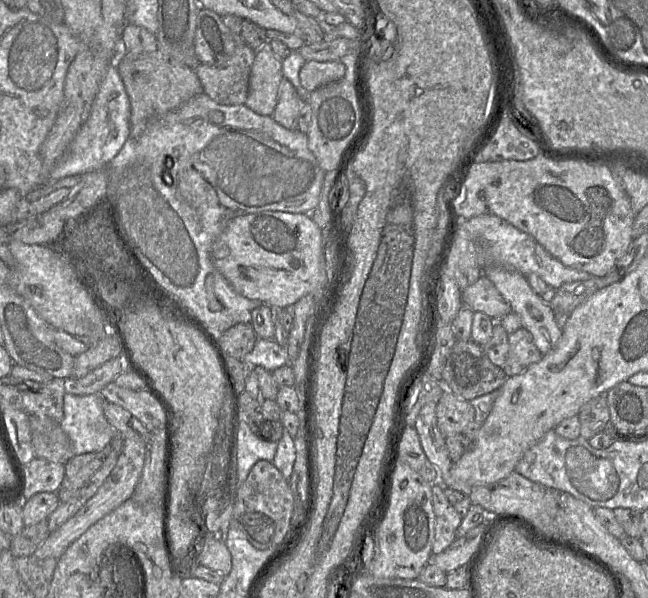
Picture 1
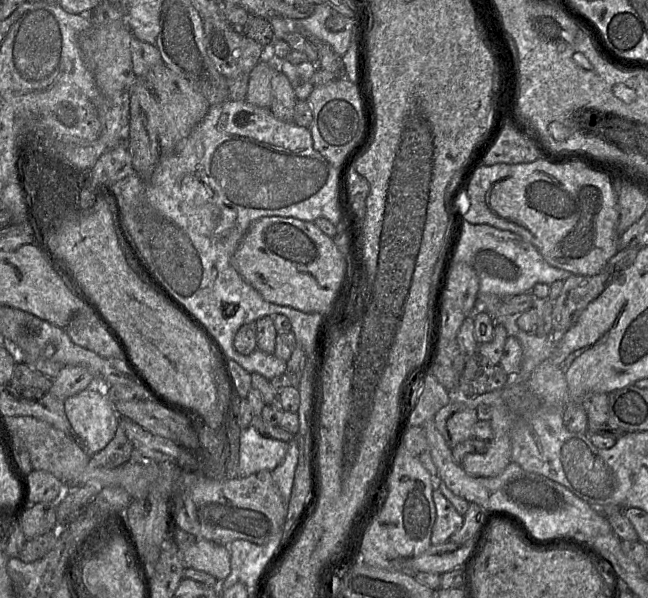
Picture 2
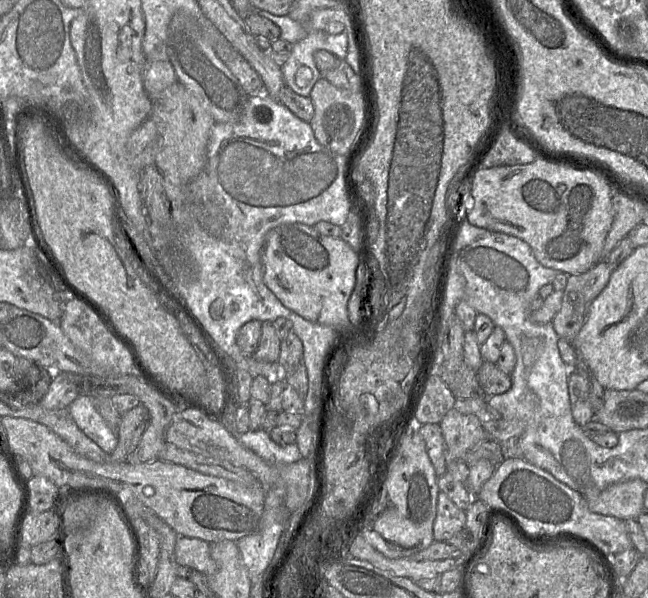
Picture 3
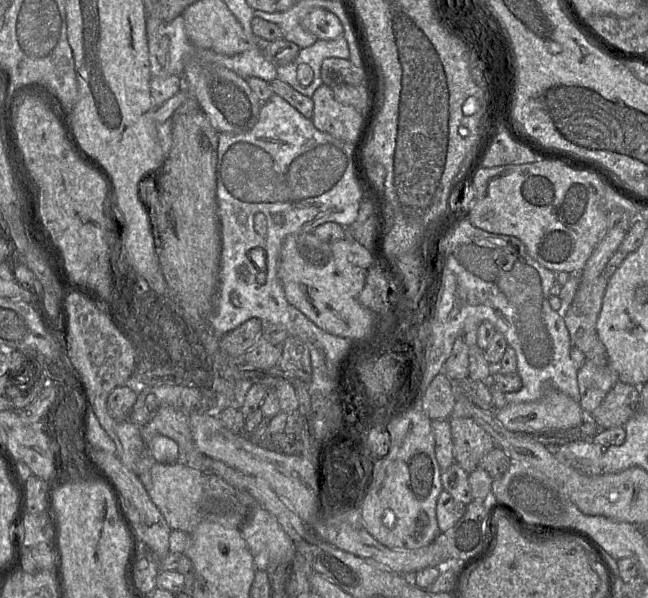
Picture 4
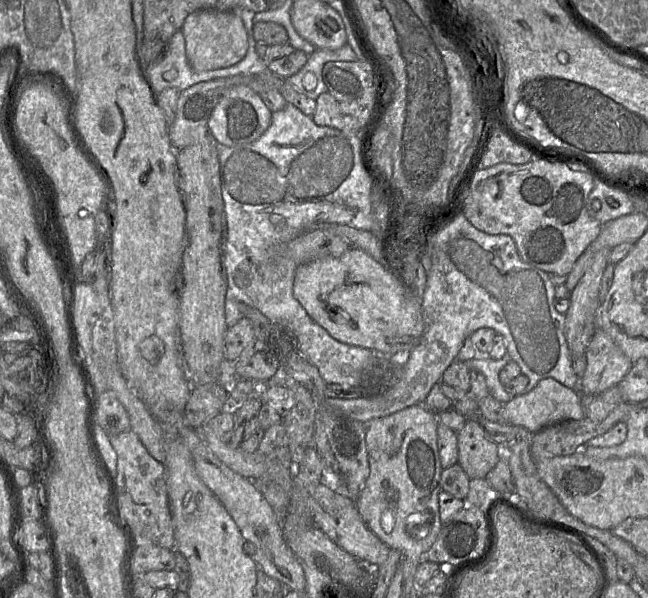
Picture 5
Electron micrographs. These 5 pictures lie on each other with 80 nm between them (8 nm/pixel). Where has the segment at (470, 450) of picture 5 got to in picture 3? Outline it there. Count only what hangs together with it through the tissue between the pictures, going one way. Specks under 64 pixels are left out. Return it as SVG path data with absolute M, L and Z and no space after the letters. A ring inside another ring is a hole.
M452 408L439 423L451 459L461 460L469 449L487 439L480 418L474 414L462 414Z

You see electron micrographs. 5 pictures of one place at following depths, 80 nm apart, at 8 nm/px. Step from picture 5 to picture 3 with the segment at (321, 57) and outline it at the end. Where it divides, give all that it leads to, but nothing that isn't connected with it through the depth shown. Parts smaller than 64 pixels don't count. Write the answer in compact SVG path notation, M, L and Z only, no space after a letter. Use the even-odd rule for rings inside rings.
M345 30L331 35L325 31L310 32L304 39L293 44L287 60L281 66L286 86L296 94L310 97L315 83L322 77L313 55L318 50L326 50L339 59L347 54L348 38Z

